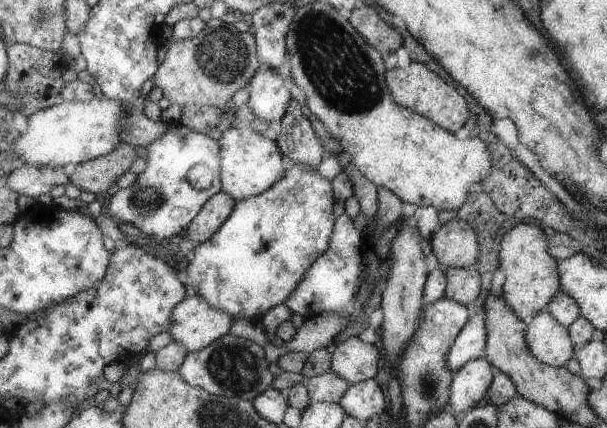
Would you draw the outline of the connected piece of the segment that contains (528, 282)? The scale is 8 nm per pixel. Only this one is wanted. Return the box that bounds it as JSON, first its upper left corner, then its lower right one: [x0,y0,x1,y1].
[500,223,562,324]

